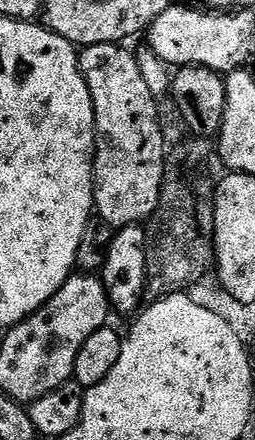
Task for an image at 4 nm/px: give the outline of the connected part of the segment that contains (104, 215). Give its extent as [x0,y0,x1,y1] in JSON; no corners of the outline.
[79,43,166,228]

